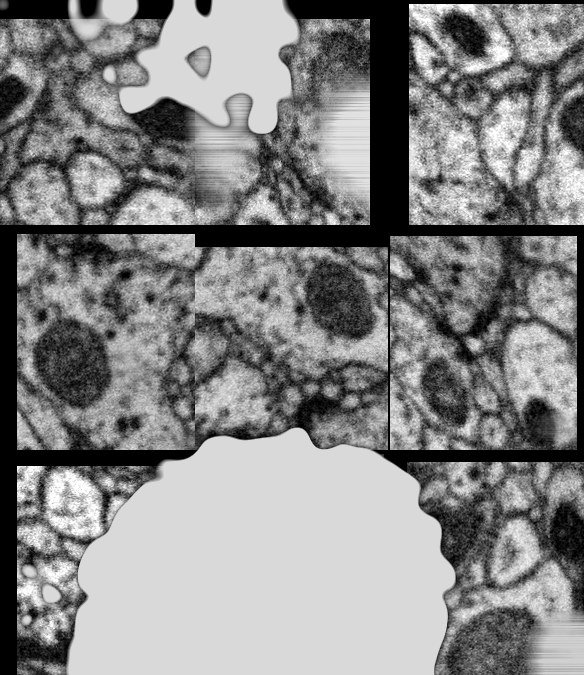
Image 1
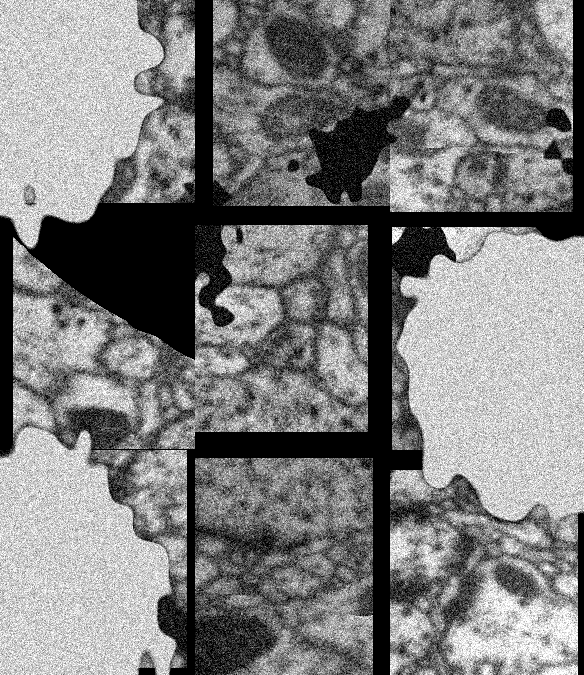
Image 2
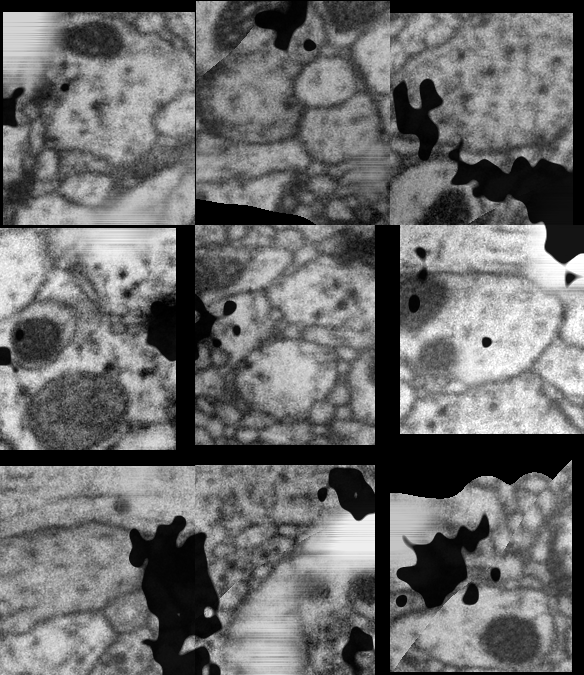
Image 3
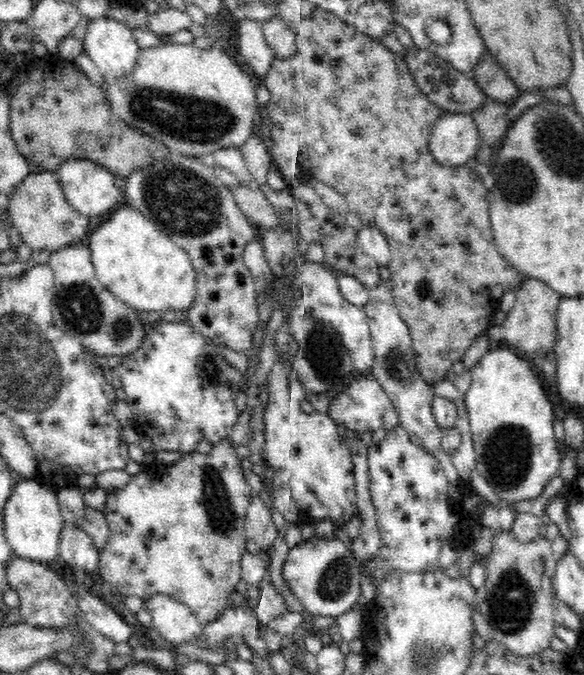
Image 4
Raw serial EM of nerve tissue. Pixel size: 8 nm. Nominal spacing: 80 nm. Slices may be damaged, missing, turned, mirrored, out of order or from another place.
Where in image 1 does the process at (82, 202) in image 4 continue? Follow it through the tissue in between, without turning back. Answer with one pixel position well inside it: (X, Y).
(96, 183)

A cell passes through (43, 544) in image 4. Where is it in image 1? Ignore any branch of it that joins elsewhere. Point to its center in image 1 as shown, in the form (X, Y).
(74, 503)

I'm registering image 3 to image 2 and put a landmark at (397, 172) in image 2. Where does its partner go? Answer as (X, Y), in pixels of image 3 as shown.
(303, 634)

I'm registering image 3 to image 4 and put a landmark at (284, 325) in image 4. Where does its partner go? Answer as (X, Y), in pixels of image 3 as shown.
(304, 607)

